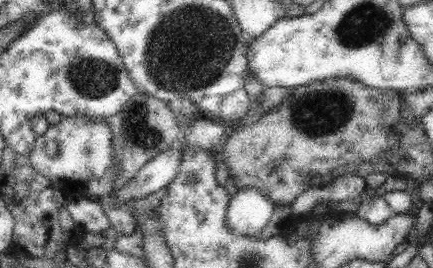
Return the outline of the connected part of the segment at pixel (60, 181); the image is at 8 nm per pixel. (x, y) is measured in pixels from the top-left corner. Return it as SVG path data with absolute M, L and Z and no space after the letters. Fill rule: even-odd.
M63 117L62 122L50 126L44 135L37 136L34 148L28 156L34 170L46 177L56 190L64 192L66 200L76 196L108 197L115 184L110 127L103 120L87 117ZM55 141L58 152L53 156L46 152L46 144Z

